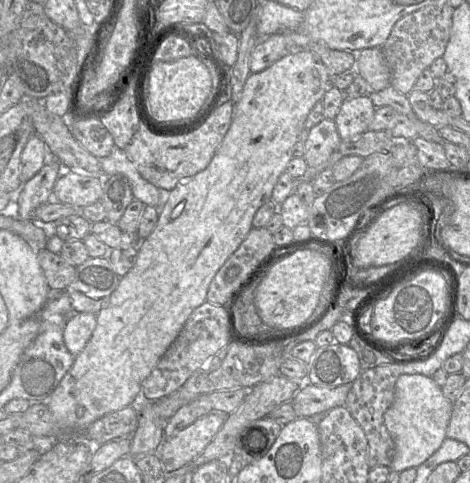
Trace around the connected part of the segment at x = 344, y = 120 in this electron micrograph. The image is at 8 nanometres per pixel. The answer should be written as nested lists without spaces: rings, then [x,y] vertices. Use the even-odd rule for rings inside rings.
[[[368,95],[345,98],[334,119],[341,140],[357,137],[367,131],[375,109]]]

